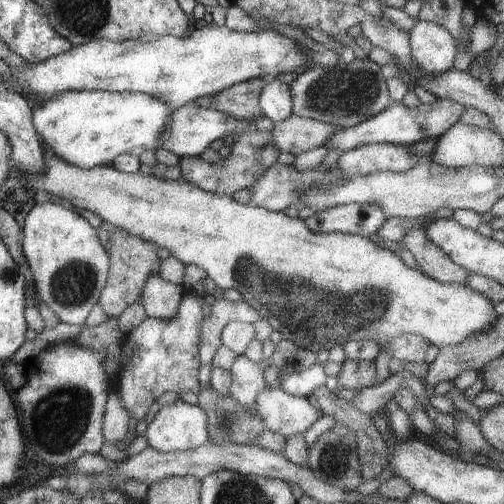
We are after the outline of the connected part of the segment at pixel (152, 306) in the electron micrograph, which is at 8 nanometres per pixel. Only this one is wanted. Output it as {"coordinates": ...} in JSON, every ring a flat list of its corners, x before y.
{"coordinates":[[154,274,150,276,150,280,146,280,146,288,142,292,140,304,148,316,170,320,176,316,184,295,184,287,170,284]]}

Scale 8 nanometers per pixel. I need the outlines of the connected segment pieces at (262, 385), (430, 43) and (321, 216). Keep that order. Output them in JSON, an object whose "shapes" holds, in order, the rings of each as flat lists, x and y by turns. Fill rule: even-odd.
{"shapes":[[[240,355,229,372,232,376,229,396,238,400,238,403,247,408,248,412,258,415,258,392,270,388,265,381,262,366]],[[429,21,416,22,410,30,409,45,414,68,422,76,442,76,452,70,459,53,449,30]],[[344,204,306,218,316,234,343,233,368,238,378,232,384,222,387,222,384,212,374,204]]]}

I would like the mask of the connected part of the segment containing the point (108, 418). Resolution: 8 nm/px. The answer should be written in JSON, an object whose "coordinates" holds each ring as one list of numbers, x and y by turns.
{"coordinates":[[114,390,109,393,108,406,105,408,104,434,105,441,116,444,130,436,130,414,122,406,120,391]]}

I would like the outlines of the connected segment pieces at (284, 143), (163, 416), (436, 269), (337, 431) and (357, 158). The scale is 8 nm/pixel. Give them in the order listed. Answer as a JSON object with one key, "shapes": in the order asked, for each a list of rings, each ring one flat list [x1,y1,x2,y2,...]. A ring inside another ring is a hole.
{"shapes":[[[292,115,276,122,271,134,276,148,281,153,300,155,318,146,324,146,328,138,336,132,330,124]],[[180,399,172,404,166,404,158,410,148,424,146,430,146,440,148,447,154,448,157,452,186,452,186,450,194,450,202,444,210,443,210,426,209,417,204,409,198,405,192,406]],[[424,226,408,230,408,234,401,241,402,248,414,255,416,267,434,280,466,285,466,280,470,276,468,270,450,260,448,254,434,244,434,240,430,242,424,230,426,230]],[[334,420,332,430,324,432,318,436,318,440,312,444,310,450,310,469,314,476,330,486,342,488,342,490,352,490,360,486,364,479,360,472,359,454,357,452,357,440,354,430,342,420]],[[382,143,366,144,343,152,338,158,338,166,348,176,356,174,372,174,372,172,408,172,414,168,419,158,412,156,405,146]]]}

